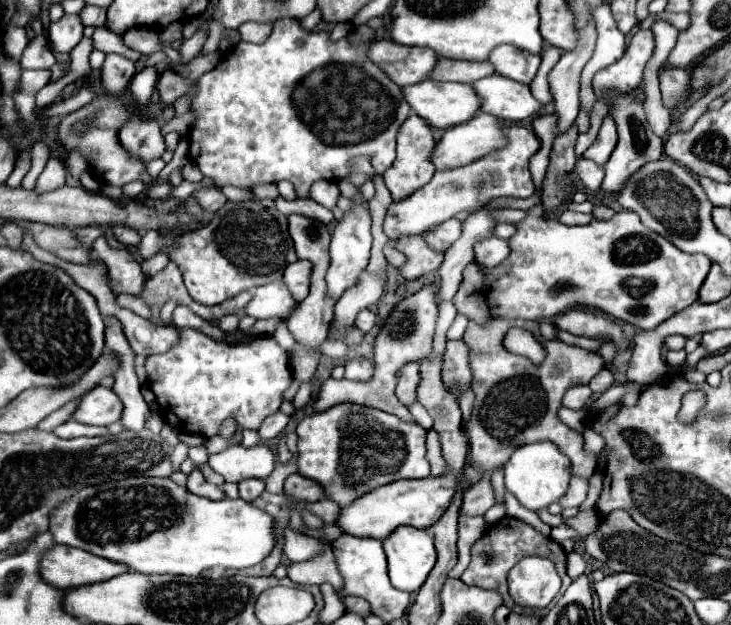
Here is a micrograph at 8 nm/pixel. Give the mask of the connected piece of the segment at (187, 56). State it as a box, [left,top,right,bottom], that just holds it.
[179,32,207,64]

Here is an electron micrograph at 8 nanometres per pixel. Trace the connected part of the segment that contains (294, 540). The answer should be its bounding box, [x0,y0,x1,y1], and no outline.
[285,528,321,562]

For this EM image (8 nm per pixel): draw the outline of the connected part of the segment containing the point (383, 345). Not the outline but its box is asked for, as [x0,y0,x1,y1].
[313,286,439,420]

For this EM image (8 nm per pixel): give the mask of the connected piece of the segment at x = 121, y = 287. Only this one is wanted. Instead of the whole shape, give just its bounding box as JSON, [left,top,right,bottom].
[93,236,145,294]

